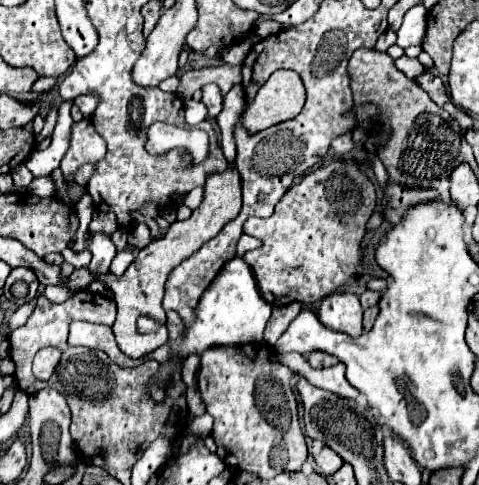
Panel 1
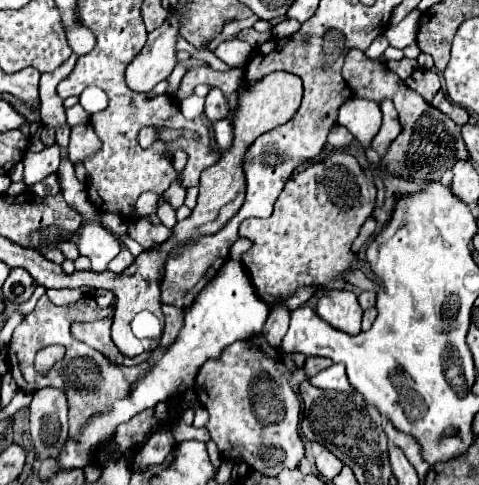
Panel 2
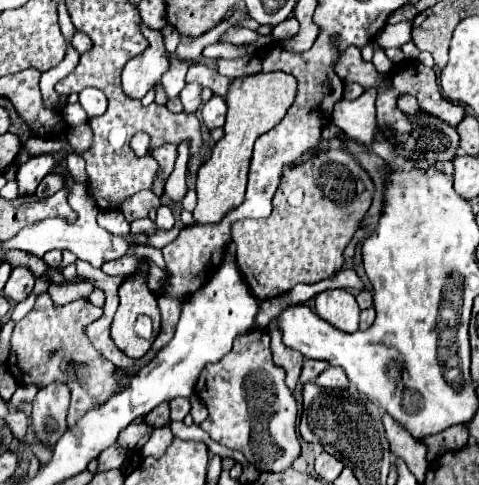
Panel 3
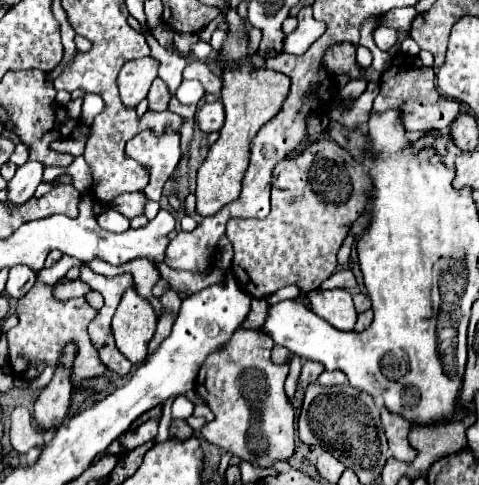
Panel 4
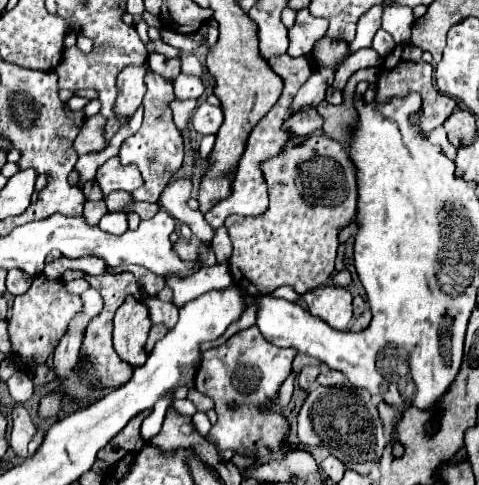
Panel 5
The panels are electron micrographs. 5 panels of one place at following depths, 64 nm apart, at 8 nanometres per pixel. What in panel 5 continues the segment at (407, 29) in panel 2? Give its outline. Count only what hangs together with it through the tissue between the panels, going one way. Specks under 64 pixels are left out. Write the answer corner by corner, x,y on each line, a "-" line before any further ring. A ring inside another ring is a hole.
378,30
376,32
376,36
374,36
374,42
372,42
372,48
380,54
380,56
388,56
388,52
392,52
392,48
394,48
396,44
394,44
394,38
392,38
392,34
388,34
386,30

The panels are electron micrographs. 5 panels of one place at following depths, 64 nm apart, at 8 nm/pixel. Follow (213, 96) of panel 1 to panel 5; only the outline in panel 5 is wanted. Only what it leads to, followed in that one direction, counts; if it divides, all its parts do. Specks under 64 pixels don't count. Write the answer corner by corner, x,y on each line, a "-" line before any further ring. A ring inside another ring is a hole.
208,102
200,104
192,114
192,126
202,136
216,134
218,128
222,126
222,108
220,106
212,106

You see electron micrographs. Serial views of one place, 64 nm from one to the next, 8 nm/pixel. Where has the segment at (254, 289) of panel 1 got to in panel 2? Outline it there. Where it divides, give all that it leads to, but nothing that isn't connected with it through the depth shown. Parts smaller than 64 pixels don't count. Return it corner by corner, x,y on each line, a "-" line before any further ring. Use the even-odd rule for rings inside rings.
228,260
228,264
224,264
224,268
220,268
220,272
208,282
204,292
200,292
192,308
184,312
184,326
176,342
154,364
154,368
134,384
130,398
118,400
112,412
104,416
94,416
92,420
88,420
88,426
84,426
84,432
68,440
62,456
58,458
60,466
84,468
92,458
92,452
104,444
104,440
116,430
118,424
126,422
128,418
132,418
136,412
142,412
144,408
154,408
160,400
168,400
174,394
178,392
182,394
184,390
188,390
194,384
196,370
200,368
200,364
204,364
204,360
218,358
226,346
238,340
250,340
262,334
268,314
270,314
270,308
268,304
264,304
264,300
258,298
246,268
236,260

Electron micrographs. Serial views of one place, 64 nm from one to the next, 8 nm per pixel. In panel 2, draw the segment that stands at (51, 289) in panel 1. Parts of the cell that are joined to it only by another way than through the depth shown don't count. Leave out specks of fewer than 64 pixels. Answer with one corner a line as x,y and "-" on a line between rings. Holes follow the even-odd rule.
78,288
78,290
46,290
46,296
54,304
72,304
80,300
84,294
94,294
94,288

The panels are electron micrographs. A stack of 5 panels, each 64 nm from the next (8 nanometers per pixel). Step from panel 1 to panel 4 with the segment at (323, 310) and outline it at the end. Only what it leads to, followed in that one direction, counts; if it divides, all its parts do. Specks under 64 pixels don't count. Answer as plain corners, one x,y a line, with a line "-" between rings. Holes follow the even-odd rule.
312,290
308,294
308,300
312,304
312,312
324,318
334,328
346,332
354,330
358,314
348,290

